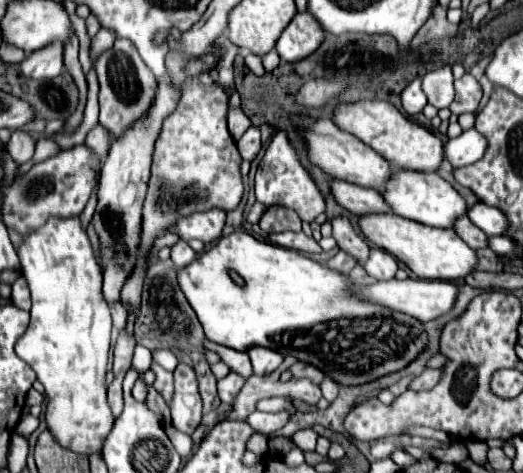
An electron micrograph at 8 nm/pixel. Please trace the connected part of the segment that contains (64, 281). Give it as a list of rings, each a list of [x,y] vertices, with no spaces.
[[[52,217],[44,227],[24,237],[18,249],[22,275],[28,281],[32,293],[32,319],[28,329],[16,343],[16,355],[26,361],[38,375],[38,381],[46,389],[48,405],[44,411],[46,427],[64,449],[82,455],[102,453],[102,441],[106,441],[114,427],[114,415],[106,403],[106,365],[110,351],[112,317],[106,299],[102,297],[102,273],[94,259],[88,235],[82,229],[78,217],[56,219]]]

